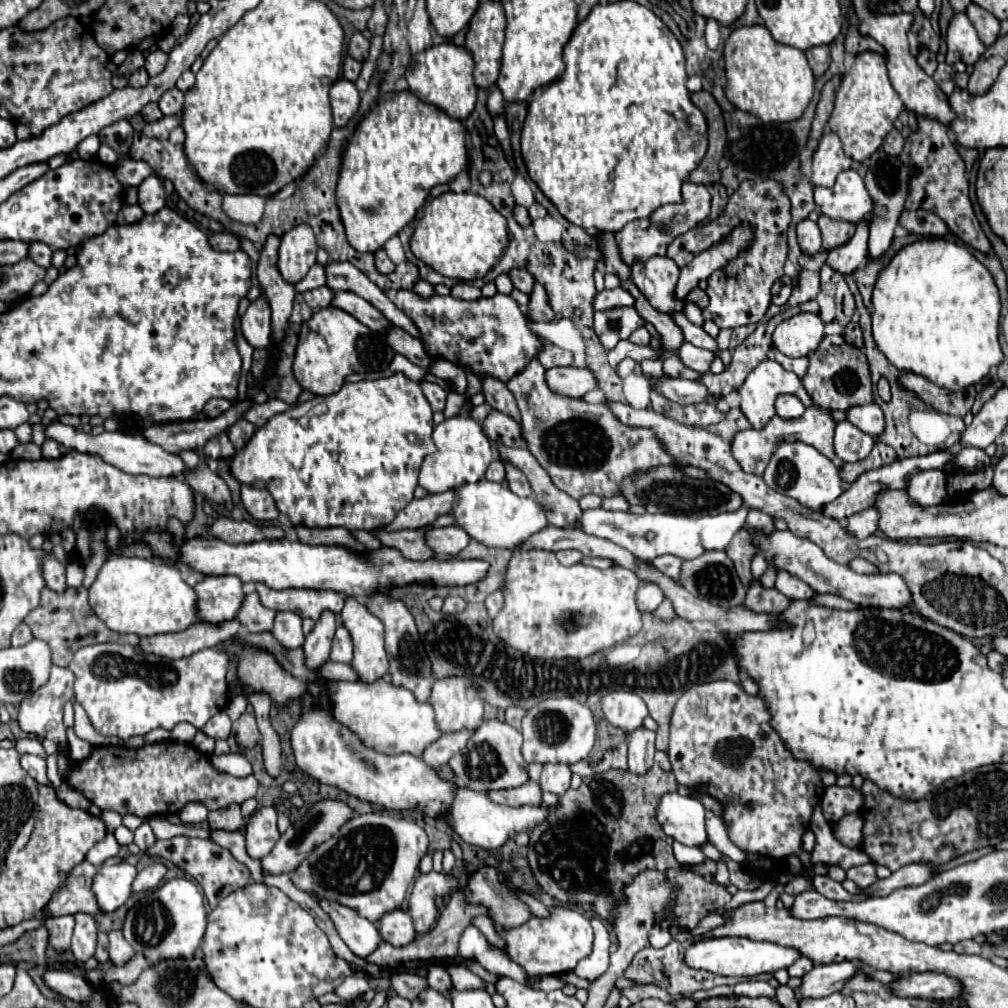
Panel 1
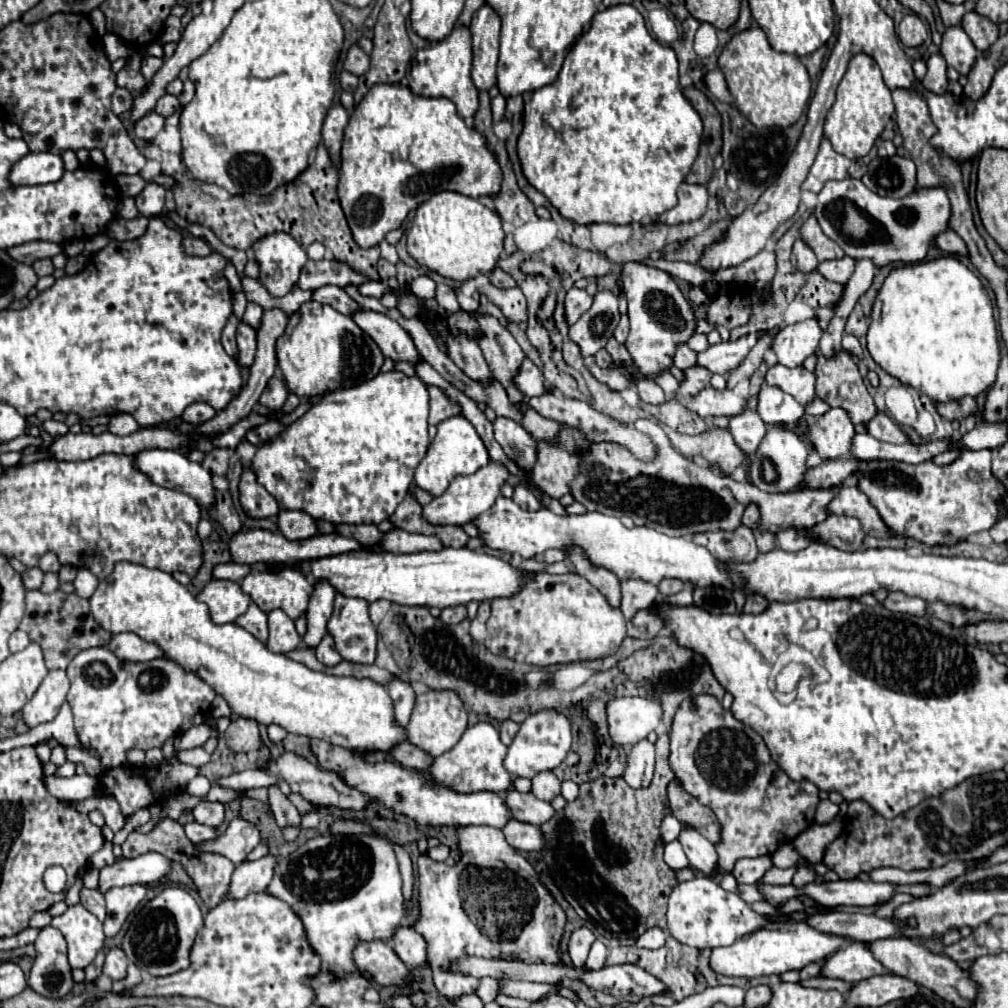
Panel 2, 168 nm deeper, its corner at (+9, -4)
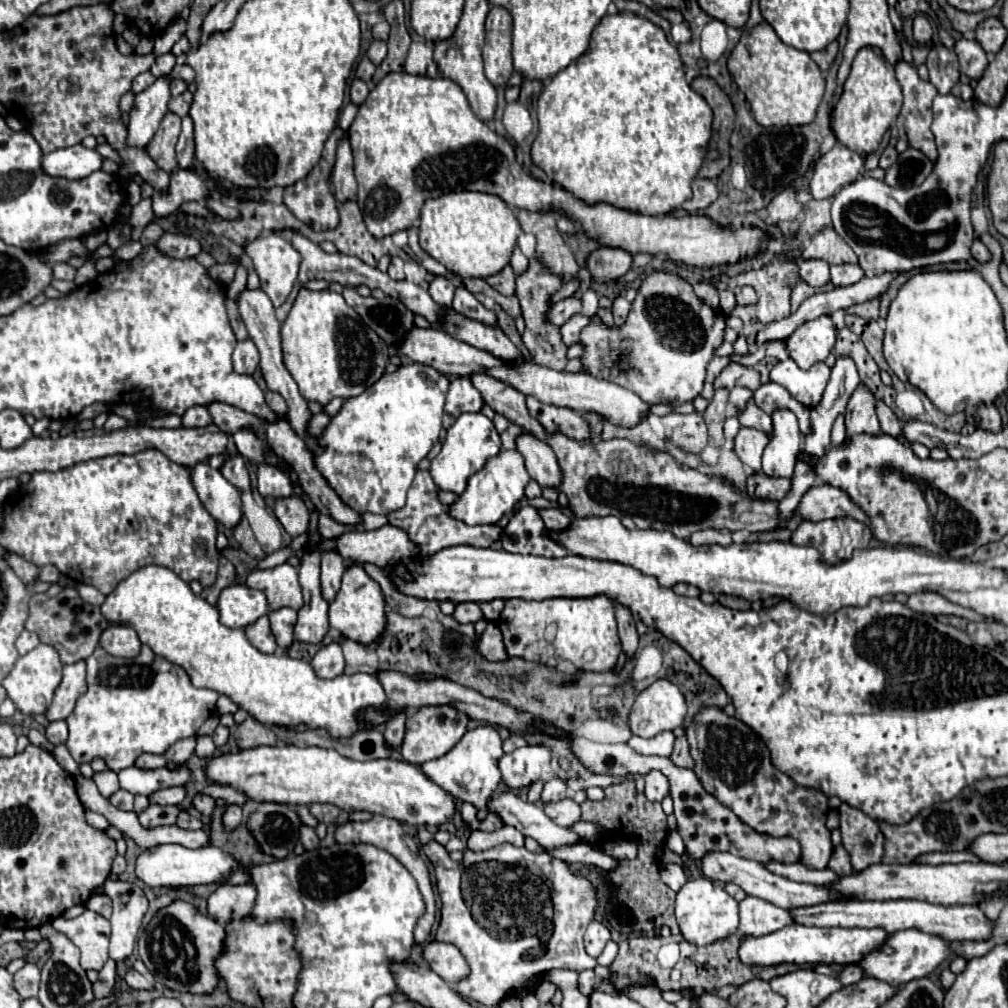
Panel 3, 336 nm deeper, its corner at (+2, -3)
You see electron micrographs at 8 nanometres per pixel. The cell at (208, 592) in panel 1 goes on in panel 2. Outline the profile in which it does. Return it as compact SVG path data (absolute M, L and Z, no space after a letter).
M215 579L203 587L197 599L209 607L211 621L217 625L235 621L247 611L247 605L251 603L249 595L245 595L237 583Z

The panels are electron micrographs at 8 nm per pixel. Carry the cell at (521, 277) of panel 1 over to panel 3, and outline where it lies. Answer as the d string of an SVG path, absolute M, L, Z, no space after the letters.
M504 266L498 274L488 276L486 282L488 282L494 290L498 290L500 294L504 294L504 296L512 296L514 290L516 290L516 276L514 276L514 272L512 272L512 266Z

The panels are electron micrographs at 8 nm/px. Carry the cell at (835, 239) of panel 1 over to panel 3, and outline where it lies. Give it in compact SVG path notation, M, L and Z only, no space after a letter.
M820 230L810 240L810 244L802 252L802 260L810 258L818 258L828 264L858 264L854 250L834 230Z

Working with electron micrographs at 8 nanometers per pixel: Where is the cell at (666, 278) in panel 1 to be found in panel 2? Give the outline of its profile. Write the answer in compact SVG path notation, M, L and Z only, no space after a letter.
M629 261L621 265L621 279L625 287L625 297L629 301L629 323L631 331L627 337L627 349L635 365L645 375L657 375L671 367L675 345L685 343L695 331L695 315L679 291L675 279L651 265Z

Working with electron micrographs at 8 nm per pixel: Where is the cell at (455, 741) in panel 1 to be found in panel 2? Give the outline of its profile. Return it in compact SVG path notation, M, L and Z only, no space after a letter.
M401 743L399 747L395 747L395 751L391 751L391 757L399 765L417 769L417 771L429 771L429 767L433 763L433 757L427 751L415 747L413 743Z

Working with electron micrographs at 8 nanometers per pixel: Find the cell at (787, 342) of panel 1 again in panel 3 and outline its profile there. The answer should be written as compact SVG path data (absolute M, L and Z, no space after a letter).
M822 316L804 322L786 340L786 350L790 358L804 370L816 362L824 362L836 344L836 326L830 316Z

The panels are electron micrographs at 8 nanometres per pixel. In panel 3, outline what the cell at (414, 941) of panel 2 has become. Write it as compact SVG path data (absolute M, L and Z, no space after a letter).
M430 942L424 946L424 960L446 982L456 984L470 976L470 966L462 952L452 944Z

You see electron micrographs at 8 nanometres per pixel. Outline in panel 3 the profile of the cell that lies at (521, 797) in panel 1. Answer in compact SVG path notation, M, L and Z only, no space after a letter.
M564 798L556 804L544 806L544 812L558 824L558 826L572 826L580 820L582 810L580 804L576 804L572 798Z

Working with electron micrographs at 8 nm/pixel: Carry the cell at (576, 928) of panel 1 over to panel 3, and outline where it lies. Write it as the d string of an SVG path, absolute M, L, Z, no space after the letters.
M594 920L594 922L588 926L586 936L584 936L586 952L588 952L592 958L598 958L608 940L610 940L610 930L608 930L602 922L596 922L596 920Z

